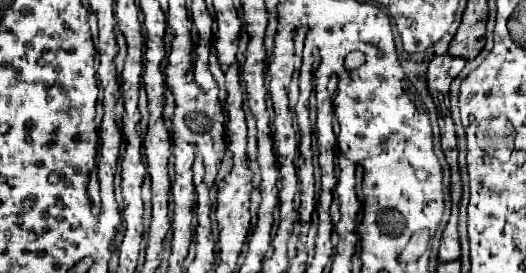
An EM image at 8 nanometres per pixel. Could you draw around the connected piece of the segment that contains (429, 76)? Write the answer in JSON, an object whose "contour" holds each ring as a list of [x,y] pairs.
{"contour":[[[438,56],[430,62],[426,72],[426,82],[430,96],[438,100],[438,94],[446,94],[450,88],[450,82],[462,72],[466,60],[464,58],[452,58],[452,56]]]}

